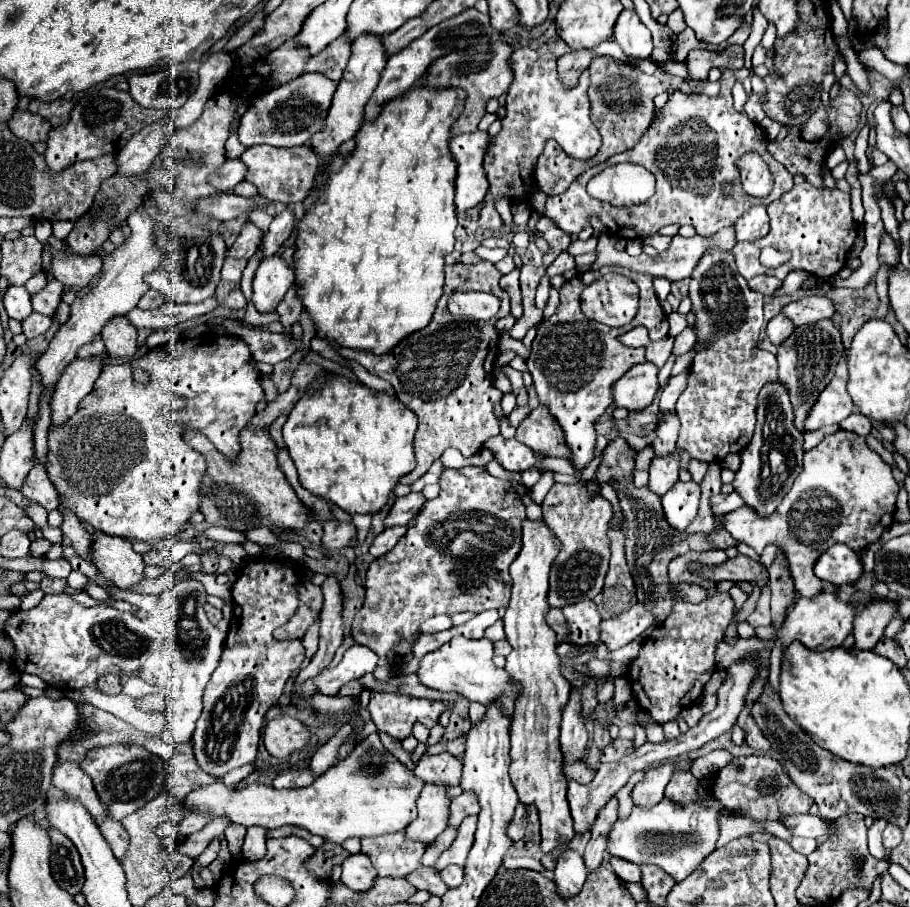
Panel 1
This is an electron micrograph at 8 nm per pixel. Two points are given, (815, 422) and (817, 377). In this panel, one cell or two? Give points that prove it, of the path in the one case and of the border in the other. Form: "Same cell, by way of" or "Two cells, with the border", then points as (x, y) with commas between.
Two cells, with the border (807, 430), (805, 421), (808, 414), (812, 411), (813, 405), (816, 405), (820, 394), (833, 380), (837, 365), (844, 361)

